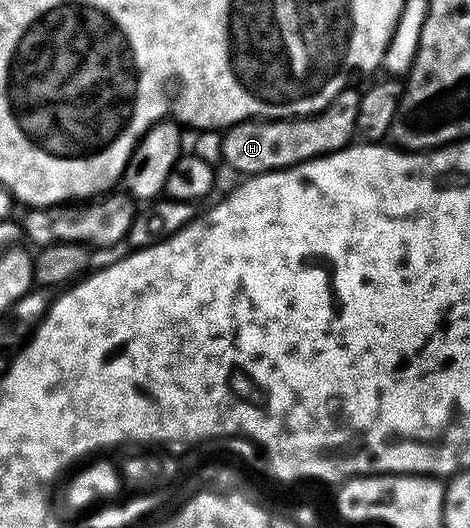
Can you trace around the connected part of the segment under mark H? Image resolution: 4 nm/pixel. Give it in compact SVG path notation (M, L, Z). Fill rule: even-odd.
M347 87L334 98L327 109L309 117L291 117L289 119L251 119L242 121L238 125L229 126L225 130L226 146L222 153L226 161L235 169L238 175L253 175L255 173L271 173L274 169L291 169L293 165L299 165L305 161L311 161L313 157L322 157L326 153L334 153L338 149L345 149L351 144L355 136L358 123L358 102L360 100L359 90Z

